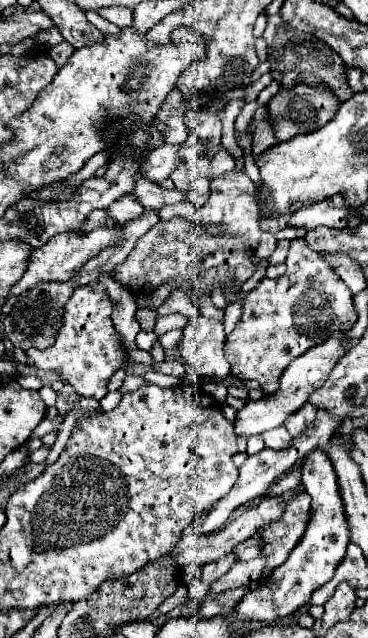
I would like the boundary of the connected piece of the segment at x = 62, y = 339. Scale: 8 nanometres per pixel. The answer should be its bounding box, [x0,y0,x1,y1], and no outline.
[26,284,122,400]

